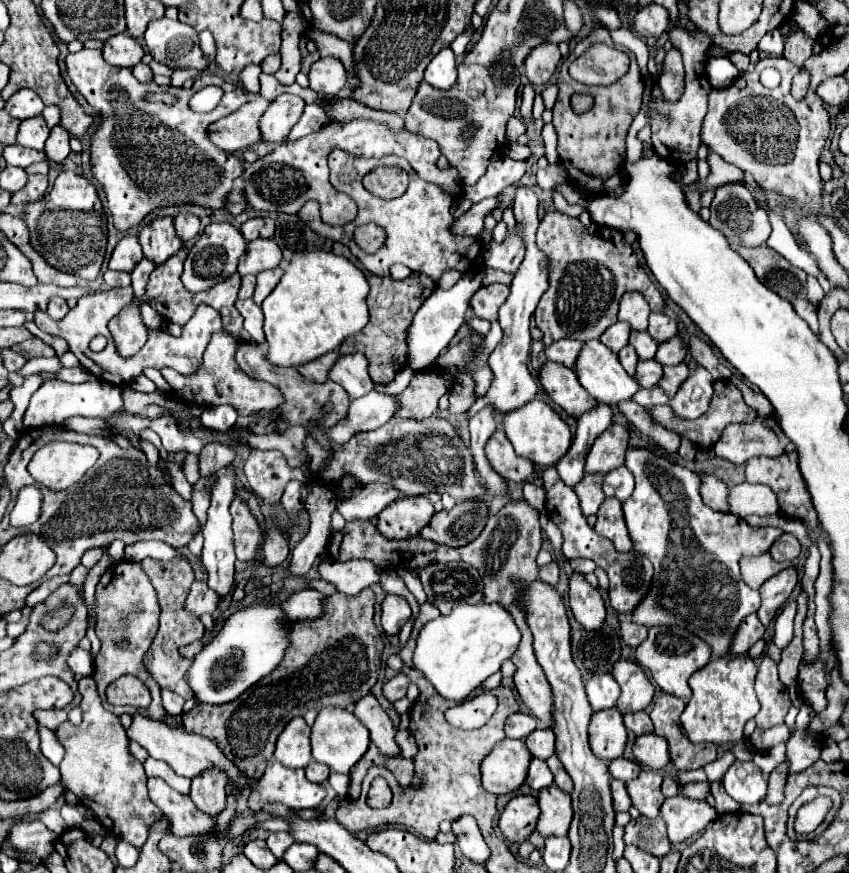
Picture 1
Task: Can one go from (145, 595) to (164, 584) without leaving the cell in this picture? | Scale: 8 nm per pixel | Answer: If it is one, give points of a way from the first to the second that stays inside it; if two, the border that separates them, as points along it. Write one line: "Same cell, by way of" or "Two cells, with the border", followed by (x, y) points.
Two cells, with the border (141, 562), (143, 571), (149, 576), (157, 592), (157, 599), (161, 606), (158, 633), (155, 635), (152, 645), (148, 650)

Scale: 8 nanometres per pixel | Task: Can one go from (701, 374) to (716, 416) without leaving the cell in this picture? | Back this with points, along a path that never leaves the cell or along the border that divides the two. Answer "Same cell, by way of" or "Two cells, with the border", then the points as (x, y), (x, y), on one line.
Two cells, with the border (669, 404), (677, 417), (688, 420), (698, 419), (709, 410), (714, 393), (714, 380)

